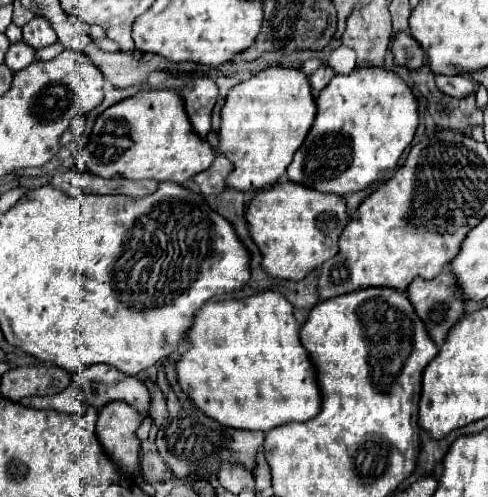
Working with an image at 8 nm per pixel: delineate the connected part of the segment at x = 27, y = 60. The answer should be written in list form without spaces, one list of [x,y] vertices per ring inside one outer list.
[[[22,41],[16,43],[16,45],[10,45],[8,53],[6,53],[6,61],[4,65],[10,69],[10,71],[22,71],[26,69],[28,65],[36,63],[38,57],[36,57],[36,51],[34,49],[28,49],[28,45],[24,45]]]

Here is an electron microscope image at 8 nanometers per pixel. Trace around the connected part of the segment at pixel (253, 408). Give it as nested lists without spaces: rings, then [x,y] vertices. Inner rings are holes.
[[[264,291],[264,293],[258,293],[258,295],[246,297],[246,299],[208,301],[204,307],[200,307],[196,311],[194,325],[188,333],[188,343],[190,343],[190,349],[186,349],[176,363],[176,377],[178,377],[178,383],[180,383],[182,391],[210,419],[214,419],[218,423],[224,423],[226,427],[236,427],[236,429],[246,429],[246,431],[268,431],[272,427],[280,427],[280,425],[286,425],[286,423],[292,423],[292,421],[308,421],[308,419],[316,417],[316,413],[320,411],[320,391],[318,391],[320,387],[316,385],[316,373],[314,373],[312,361],[308,357],[308,351],[300,343],[300,323],[294,317],[294,307],[278,291]]]

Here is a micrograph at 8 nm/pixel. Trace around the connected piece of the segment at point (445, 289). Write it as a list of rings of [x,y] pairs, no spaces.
[[[442,271],[432,281],[416,279],[406,289],[408,299],[416,315],[426,325],[428,335],[440,347],[450,327],[462,317],[464,297],[456,287],[456,279],[450,271]]]

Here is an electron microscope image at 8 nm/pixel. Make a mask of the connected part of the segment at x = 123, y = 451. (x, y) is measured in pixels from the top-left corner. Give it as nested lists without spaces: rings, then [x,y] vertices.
[[[122,401],[108,403],[96,423],[96,435],[100,437],[100,443],[108,451],[108,457],[116,461],[116,465],[126,471],[128,475],[134,475],[140,461],[138,461],[138,449],[140,439],[134,435],[134,431],[140,425],[140,417],[136,417],[136,411]]]

